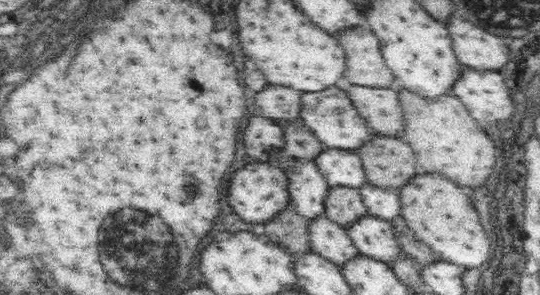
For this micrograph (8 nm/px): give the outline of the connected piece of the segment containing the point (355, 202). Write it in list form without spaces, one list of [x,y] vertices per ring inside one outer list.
[[[336,187],[332,189],[332,195],[328,195],[328,203],[324,205],[324,216],[344,227],[368,216],[368,207],[362,203],[358,189]]]

